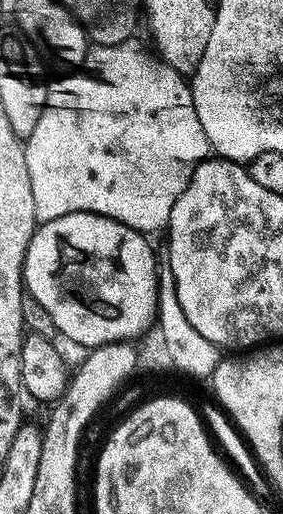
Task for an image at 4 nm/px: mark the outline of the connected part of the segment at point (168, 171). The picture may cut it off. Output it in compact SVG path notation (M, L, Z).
M138 42L111 48L94 46L86 57L84 70L50 84L44 118L40 118L40 126L24 144L28 174L32 174L32 194L36 194L36 214L42 224L56 222L56 218L68 214L91 212L119 220L143 234L165 233L169 229L176 202L188 190L194 171L211 159L212 149L204 126L200 126L187 77L154 56L149 56Z

